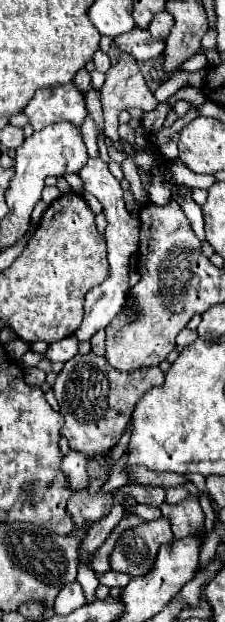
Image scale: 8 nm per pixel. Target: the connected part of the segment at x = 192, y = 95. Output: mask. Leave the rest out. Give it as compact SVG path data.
M186 86L178 90L173 96L167 100L167 104L174 105L176 101L184 99L196 108L200 108L206 101L204 93L201 89Z

